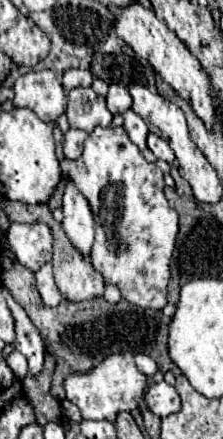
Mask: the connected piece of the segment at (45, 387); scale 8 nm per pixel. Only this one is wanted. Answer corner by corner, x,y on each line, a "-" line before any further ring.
46,354
44,358
44,370
38,376
26,376
22,380
22,388
24,388
24,396
26,400
32,404
34,414
54,414
58,418
62,418
62,410
60,410
60,402
50,394
50,382
52,382
52,374
54,374
54,358
50,354

